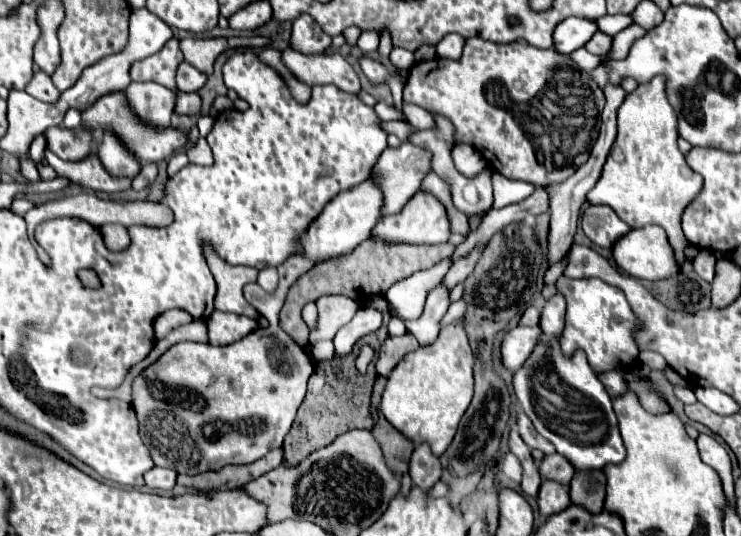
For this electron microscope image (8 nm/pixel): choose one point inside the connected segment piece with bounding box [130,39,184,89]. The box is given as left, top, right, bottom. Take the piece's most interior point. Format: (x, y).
(161, 67)

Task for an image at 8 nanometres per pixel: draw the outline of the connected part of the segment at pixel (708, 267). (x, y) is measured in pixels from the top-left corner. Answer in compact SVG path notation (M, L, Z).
M702 249L694 261L694 271L706 279L706 281L712 281L714 279L714 265L716 265L716 257L712 251L706 251Z

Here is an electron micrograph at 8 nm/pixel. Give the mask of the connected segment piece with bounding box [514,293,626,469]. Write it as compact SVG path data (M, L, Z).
M562 293L546 299L540 317L542 339L524 367L514 375L516 397L536 431L546 437L576 469L604 469L606 465L620 465L626 459L626 449L618 431L610 395L582 351L576 351L572 357L564 357L560 351L556 337L562 333L564 315L566 299Z

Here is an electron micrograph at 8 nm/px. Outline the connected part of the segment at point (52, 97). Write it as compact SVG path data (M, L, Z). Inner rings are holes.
M36 71L24 91L40 101L56 101L60 97L60 91L54 87L52 79L44 71Z

